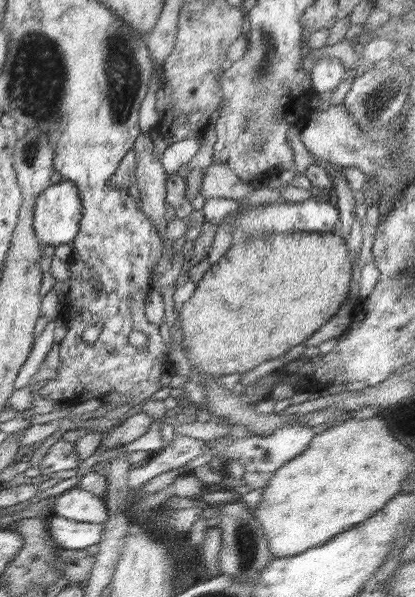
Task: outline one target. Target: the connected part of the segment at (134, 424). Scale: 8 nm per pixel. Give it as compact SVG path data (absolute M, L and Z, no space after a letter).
M138 412L111 429L101 440L100 446L104 446L107 450L117 449L141 438L144 434L147 436L147 434L153 432L151 425L154 421L145 413Z

